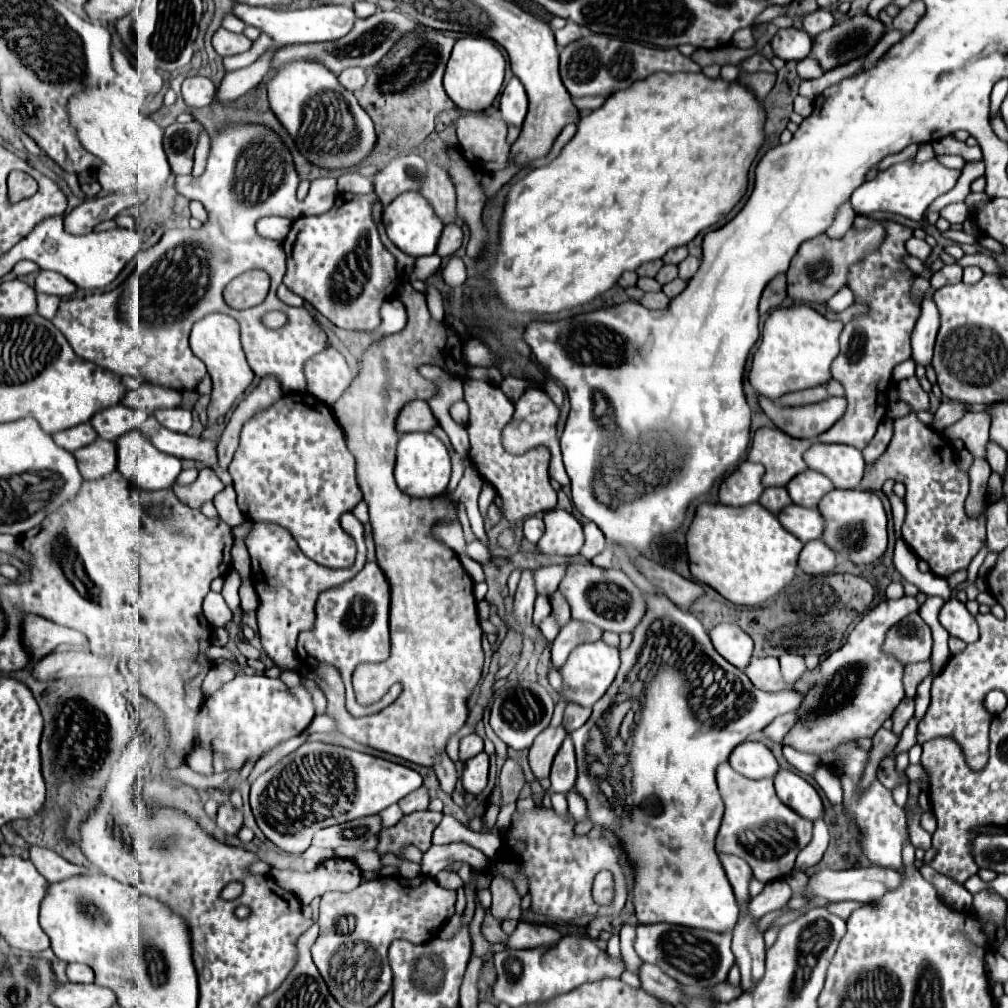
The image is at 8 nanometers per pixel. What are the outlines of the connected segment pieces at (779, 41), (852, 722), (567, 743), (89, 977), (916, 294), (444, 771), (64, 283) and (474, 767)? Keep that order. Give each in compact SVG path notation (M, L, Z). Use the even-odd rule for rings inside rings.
M793 27L779 29L771 39L771 47L773 47L773 53L783 61L805 59L811 51L811 37L805 31L799 31Z
M915 597L885 599L875 605L849 633L849 641L831 653L819 665L817 683L805 693L805 699L797 713L797 725L783 739L783 745L791 745L797 751L823 755L837 749L841 743L859 737L873 737L877 729L889 719L895 707L905 697L903 691L903 665L897 659L881 651L881 643L899 619L917 611Z
M565 737L561 749L555 755L551 767L551 793L569 793L575 787L577 779L577 765L575 765L575 751L571 737Z
M71 963L65 969L67 979L73 983L93 983L93 969L83 963Z
M915 277L913 291L911 291L911 295L913 295L913 301L915 301L915 303L921 303L921 299L923 299L923 293L925 293L929 287L931 287L931 285L929 285L929 281L925 281L925 279L921 279L921 277Z
M443 753L443 755L439 757L439 761L437 761L437 765L435 765L433 769L435 769L437 779L439 779L439 783L441 783L441 789L443 789L447 795L453 795L458 774L457 771L455 771L453 761L447 757L447 753Z
M39 271L37 279L35 279L35 291L37 293L49 293L49 295L59 295L59 297L71 297L77 287L65 279L59 273L53 271Z
M485 751L465 761L465 771L461 777L465 791L471 795L479 795L487 787L487 773L489 773L489 755Z

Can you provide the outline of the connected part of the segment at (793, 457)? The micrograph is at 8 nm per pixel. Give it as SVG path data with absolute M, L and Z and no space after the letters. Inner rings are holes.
M761 427L753 435L747 459L765 467L761 479L765 487L785 487L795 475L807 469L803 453L809 447L809 439L789 437L777 427Z

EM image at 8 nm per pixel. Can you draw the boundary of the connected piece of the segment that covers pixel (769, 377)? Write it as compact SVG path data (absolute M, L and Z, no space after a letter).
M805 303L775 309L763 325L761 345L757 347L749 369L749 383L769 399L779 399L791 391L825 385L831 379L831 361L839 351L841 327L841 321L827 321Z

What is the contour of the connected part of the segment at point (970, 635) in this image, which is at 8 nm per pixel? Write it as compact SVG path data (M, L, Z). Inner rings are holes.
M949 599L939 611L939 623L949 631L949 635L959 637L965 643L979 639L979 629L975 617L965 609L959 599Z

